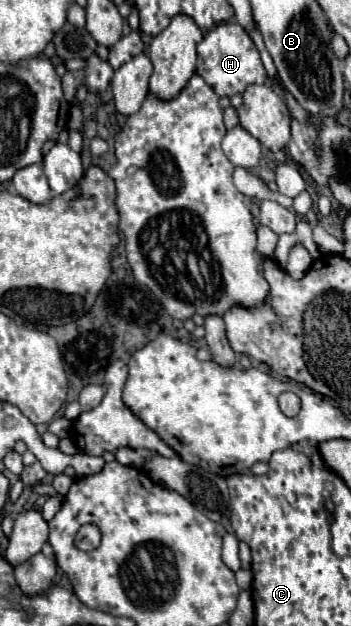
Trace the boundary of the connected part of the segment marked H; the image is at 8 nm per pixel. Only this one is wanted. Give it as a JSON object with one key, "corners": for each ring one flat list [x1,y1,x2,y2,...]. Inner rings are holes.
{"corners":[[233,21,221,23,211,29,197,45,197,75,201,75,219,97,233,97,237,93,243,93,245,87,251,83,261,85,267,81,267,73,263,69,257,47,253,45,247,31]]}

